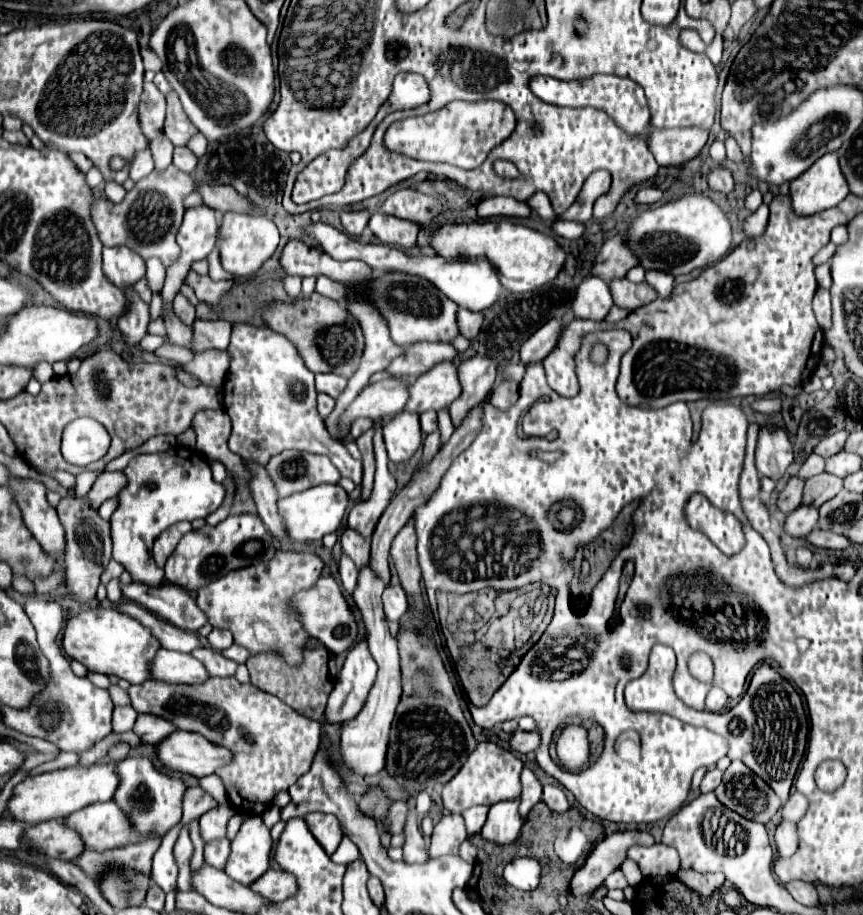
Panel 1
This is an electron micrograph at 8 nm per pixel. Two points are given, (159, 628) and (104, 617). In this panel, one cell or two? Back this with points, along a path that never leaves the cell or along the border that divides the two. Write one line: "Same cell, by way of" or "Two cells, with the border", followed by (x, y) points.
Two cells, with the border (113, 606), (117, 612), (130, 616), (133, 620), (140, 622), (145, 628), (148, 628), (151, 631), (151, 636), (157, 639), (160, 648)

